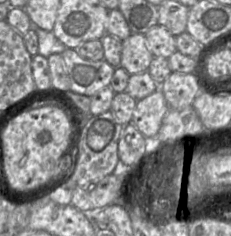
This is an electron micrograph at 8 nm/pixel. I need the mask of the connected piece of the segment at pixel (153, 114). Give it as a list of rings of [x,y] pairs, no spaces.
[[[160,89],[137,100],[131,123],[148,139],[156,139],[169,105]]]

